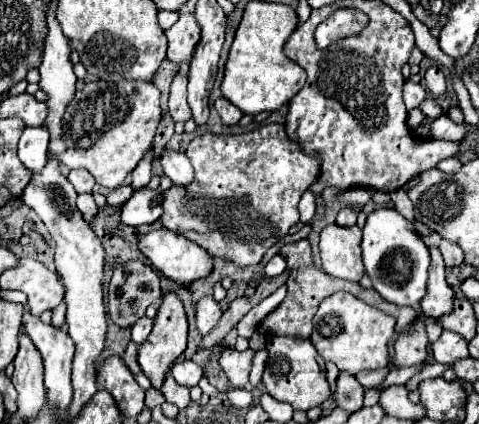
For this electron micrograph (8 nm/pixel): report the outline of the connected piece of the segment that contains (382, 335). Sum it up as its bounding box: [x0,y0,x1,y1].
[310,292,396,376]

